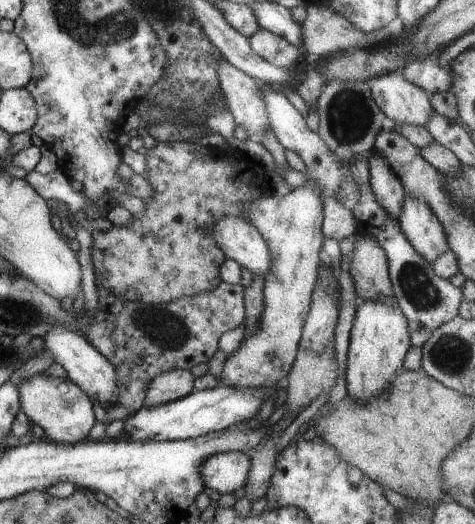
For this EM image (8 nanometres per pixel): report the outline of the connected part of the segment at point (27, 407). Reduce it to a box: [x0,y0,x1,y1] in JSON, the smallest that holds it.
[17,373,96,445]

